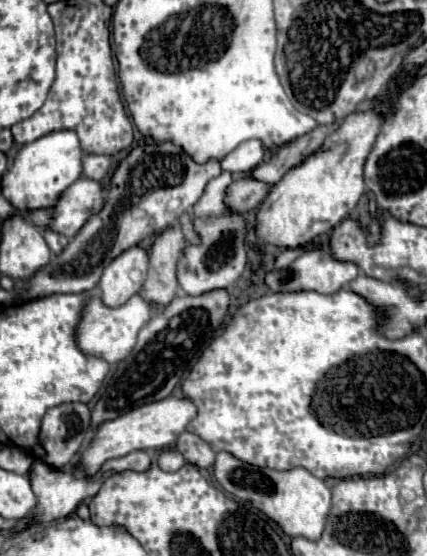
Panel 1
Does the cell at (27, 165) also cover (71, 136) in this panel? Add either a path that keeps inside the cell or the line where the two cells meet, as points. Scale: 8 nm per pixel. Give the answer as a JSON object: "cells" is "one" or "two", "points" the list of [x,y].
{"cells":"one","points":[[28,151]]}

